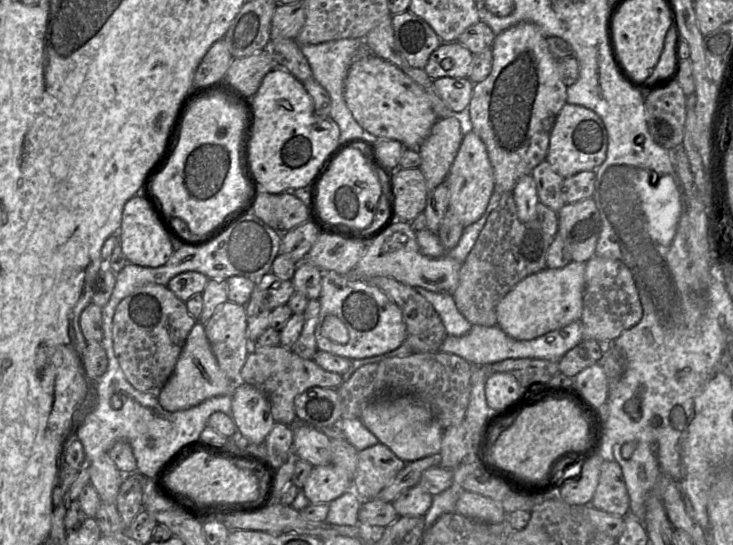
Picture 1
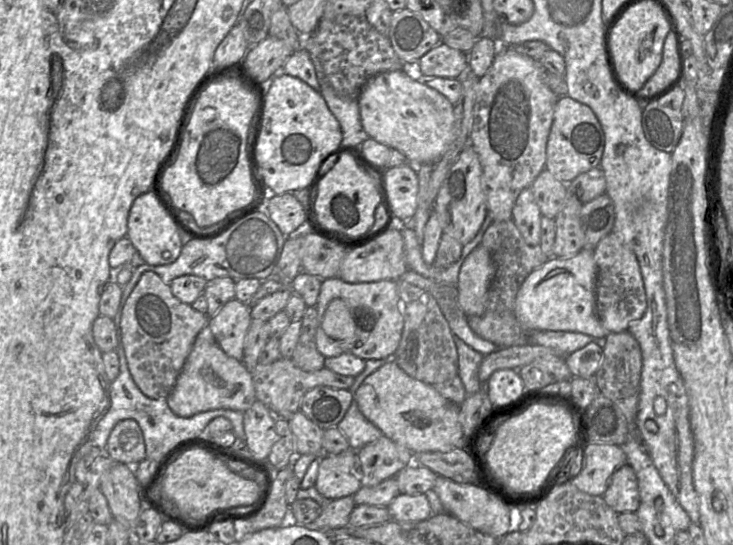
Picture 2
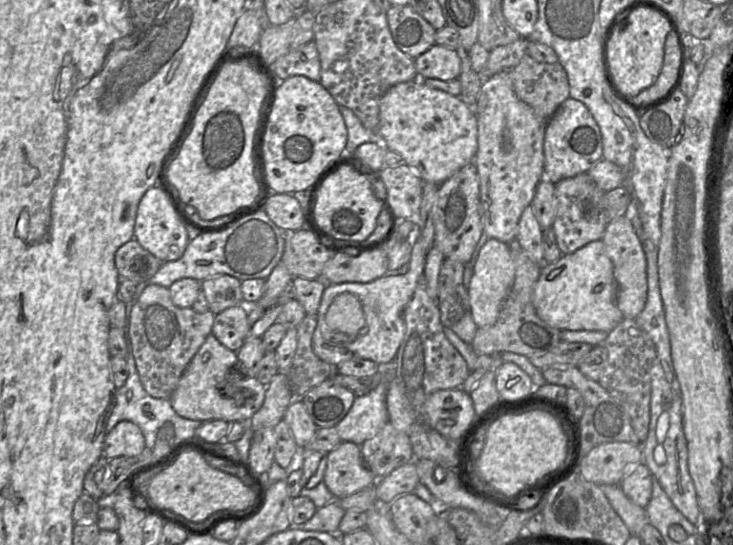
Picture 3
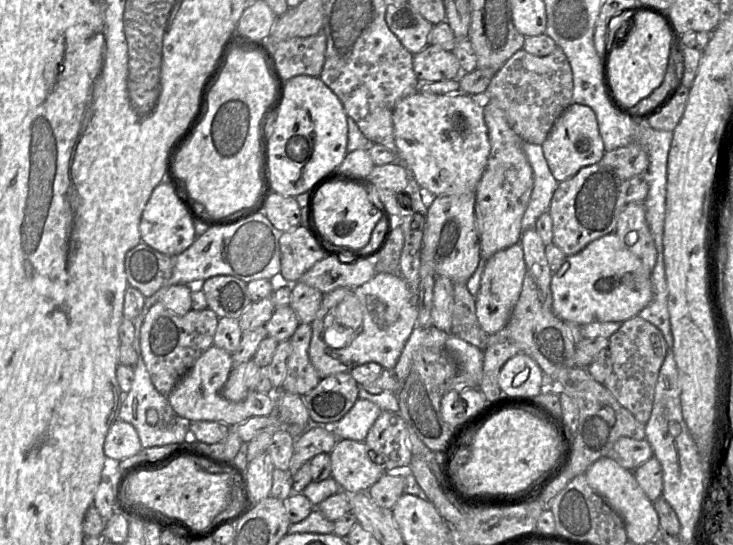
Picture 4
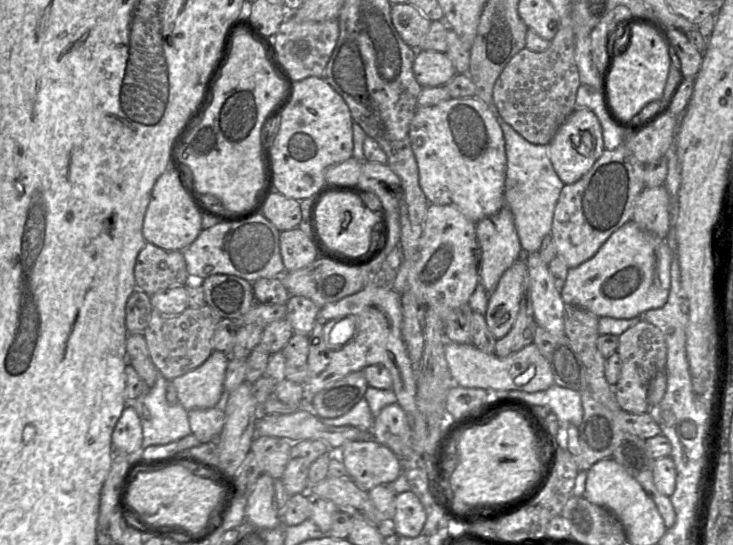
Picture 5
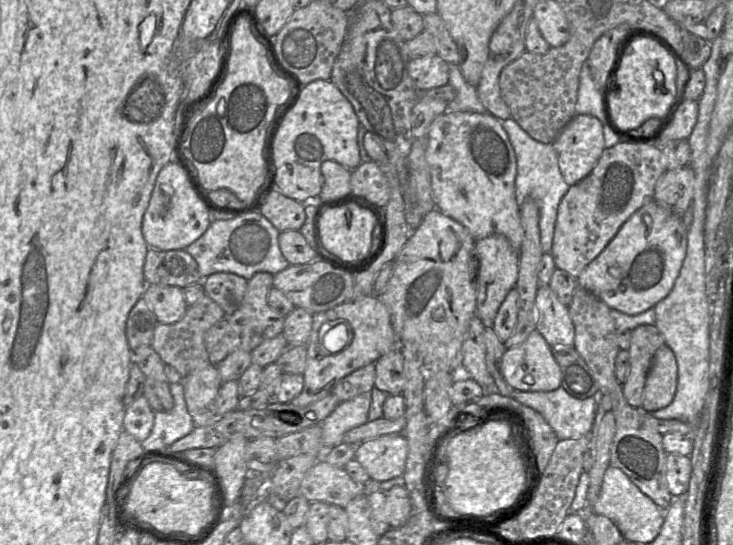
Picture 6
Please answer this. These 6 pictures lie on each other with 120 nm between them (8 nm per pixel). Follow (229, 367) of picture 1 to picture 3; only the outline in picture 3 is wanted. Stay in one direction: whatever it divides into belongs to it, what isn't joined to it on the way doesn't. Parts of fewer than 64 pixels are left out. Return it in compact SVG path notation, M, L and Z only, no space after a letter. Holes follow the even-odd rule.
M233 306L215 315L212 334L228 349L239 351L248 337L248 306Z

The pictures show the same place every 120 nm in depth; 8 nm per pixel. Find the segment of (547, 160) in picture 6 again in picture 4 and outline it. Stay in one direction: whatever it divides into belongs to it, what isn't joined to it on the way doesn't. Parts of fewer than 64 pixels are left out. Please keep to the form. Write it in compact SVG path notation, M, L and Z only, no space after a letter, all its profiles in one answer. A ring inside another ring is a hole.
M524 141L522 147L534 173L532 194L522 218L523 234L523 231L535 228L537 219L549 211L552 197L559 182L548 166L541 145Z

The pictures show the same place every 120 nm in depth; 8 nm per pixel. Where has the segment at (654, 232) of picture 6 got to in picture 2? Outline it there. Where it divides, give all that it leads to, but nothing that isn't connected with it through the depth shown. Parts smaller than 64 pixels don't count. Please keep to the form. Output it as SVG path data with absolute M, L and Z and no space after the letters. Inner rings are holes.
M583 248L569 258L550 257L541 267L532 271L521 285L515 302L515 315L529 332L573 331L593 336L607 337L610 333L596 315L597 265L594 248Z

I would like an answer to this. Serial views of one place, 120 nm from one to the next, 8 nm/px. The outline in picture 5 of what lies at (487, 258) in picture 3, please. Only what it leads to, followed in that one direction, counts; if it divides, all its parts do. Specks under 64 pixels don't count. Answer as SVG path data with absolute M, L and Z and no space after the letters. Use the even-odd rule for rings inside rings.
M521 248L521 256L503 273L488 298L484 317L497 340L504 337L514 325L526 286L527 265Z

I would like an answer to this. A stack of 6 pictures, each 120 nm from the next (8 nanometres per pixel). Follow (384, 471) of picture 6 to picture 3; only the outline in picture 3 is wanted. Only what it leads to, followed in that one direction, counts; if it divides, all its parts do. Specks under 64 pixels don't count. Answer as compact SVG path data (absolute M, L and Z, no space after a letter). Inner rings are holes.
M341 442L327 454L323 482L335 499L341 499L376 484L375 475L364 462L360 446Z

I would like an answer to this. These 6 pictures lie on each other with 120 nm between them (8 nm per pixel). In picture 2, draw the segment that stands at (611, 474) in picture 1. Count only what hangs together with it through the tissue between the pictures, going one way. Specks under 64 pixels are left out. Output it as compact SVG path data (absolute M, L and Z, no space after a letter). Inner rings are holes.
M628 463L617 468L613 473L602 498L616 513L637 511L640 504L638 481L633 468Z

